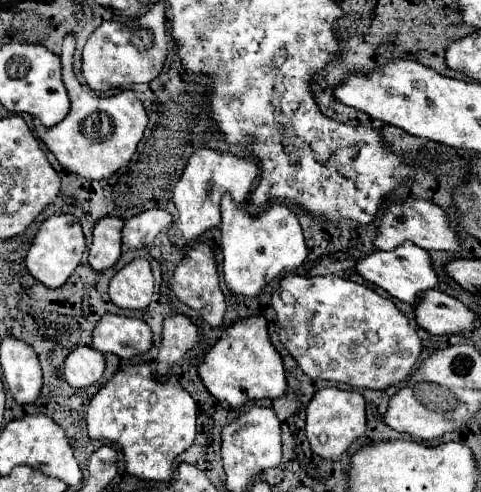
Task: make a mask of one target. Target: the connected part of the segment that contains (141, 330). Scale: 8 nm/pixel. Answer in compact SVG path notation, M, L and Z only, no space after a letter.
M107 315L97 323L93 331L91 347L101 353L113 353L121 359L131 359L135 355L143 355L153 345L151 327L127 315Z

